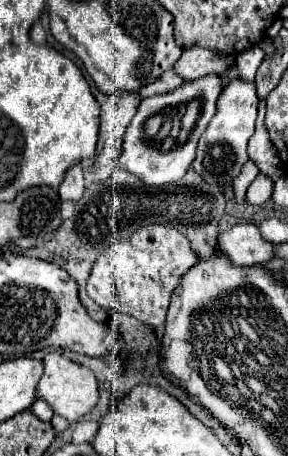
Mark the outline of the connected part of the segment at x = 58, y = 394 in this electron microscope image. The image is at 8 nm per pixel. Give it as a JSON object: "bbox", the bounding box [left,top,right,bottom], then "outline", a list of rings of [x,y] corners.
{"bbox":[38,353,98,423],"outline":[[[48,353],[44,357],[44,375],[38,383],[38,397],[44,399],[56,415],[62,415],[72,423],[90,413],[98,403],[98,381],[90,369],[74,363],[60,353]]]}

